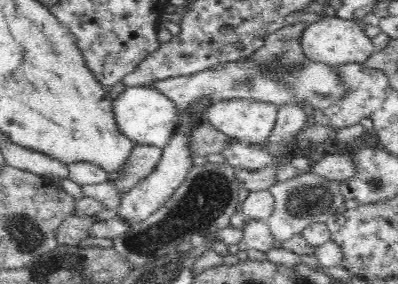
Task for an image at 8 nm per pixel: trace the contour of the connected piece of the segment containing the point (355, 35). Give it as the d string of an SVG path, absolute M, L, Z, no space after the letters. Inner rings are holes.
M327 16L306 26L300 38L303 53L308 59L329 65L362 64L368 60L377 49L355 19L342 19L337 16Z

